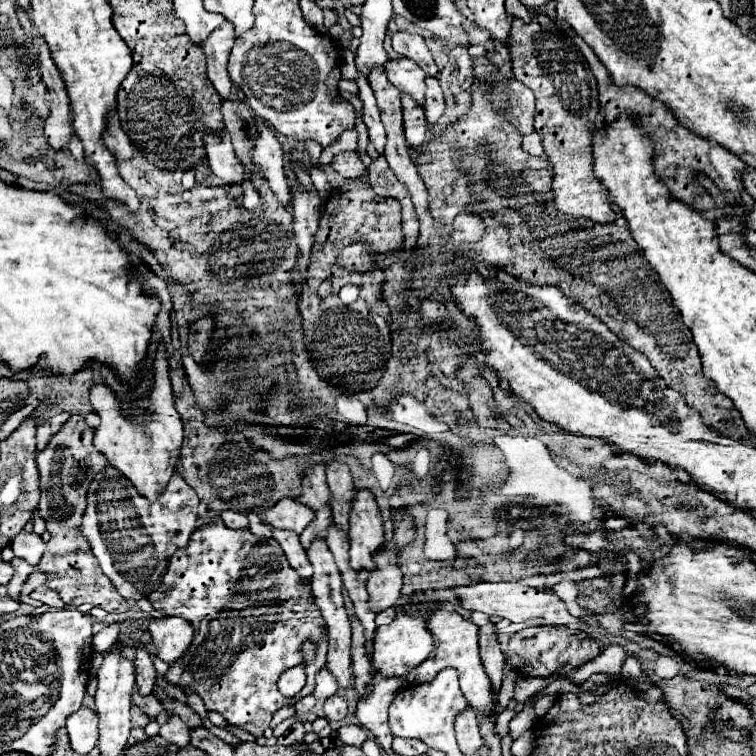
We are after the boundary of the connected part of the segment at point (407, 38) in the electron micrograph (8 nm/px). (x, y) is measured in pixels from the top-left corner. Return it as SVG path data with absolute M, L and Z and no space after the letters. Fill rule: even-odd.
M399 31L392 37L392 47L400 55L416 61L430 77L438 79L438 67L432 59L432 53L428 51L425 40L418 34L411 34L406 31Z

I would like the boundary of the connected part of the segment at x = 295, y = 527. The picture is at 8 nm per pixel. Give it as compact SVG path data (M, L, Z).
M284 497L274 507L264 511L262 521L270 523L272 527L292 529L296 533L302 533L312 517L314 517L314 513L310 513L310 509L304 503L300 503L292 497Z

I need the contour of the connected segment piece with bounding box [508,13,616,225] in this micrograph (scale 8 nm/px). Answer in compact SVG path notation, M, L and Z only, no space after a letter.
M536 15L528 25L514 21L508 39L508 51L512 59L514 77L530 87L536 97L536 133L542 137L544 153L554 169L552 193L554 207L562 215L586 217L600 225L616 221L608 191L592 173L594 155L592 139L596 133L598 115L598 91L596 79L576 45L560 31L560 27L548 15Z

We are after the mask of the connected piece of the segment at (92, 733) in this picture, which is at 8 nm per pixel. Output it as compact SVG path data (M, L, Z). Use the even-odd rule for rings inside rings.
M80 707L78 711L72 713L72 717L68 717L66 721L66 729L70 735L70 747L84 755L90 753L96 747L98 741L98 725L96 725L98 717L92 709L88 707Z

